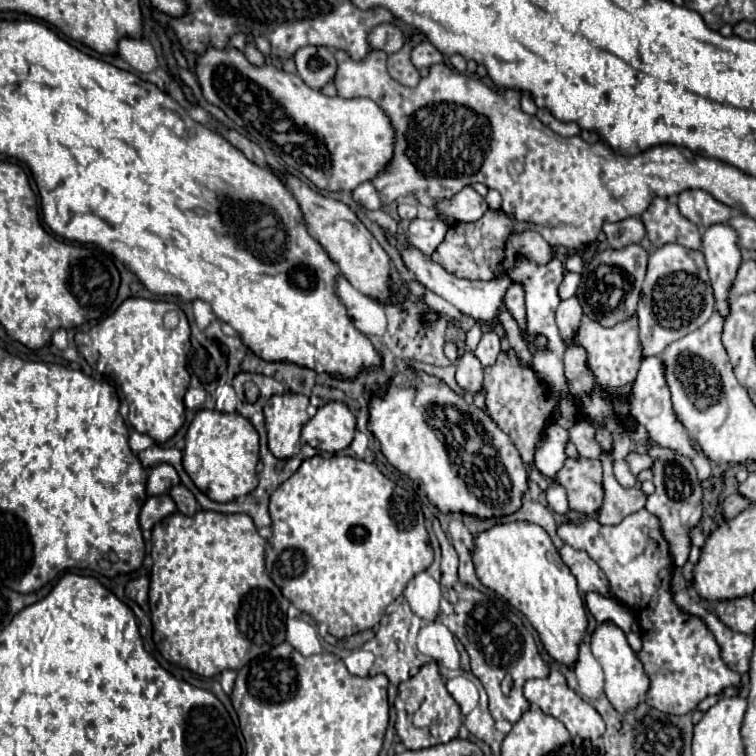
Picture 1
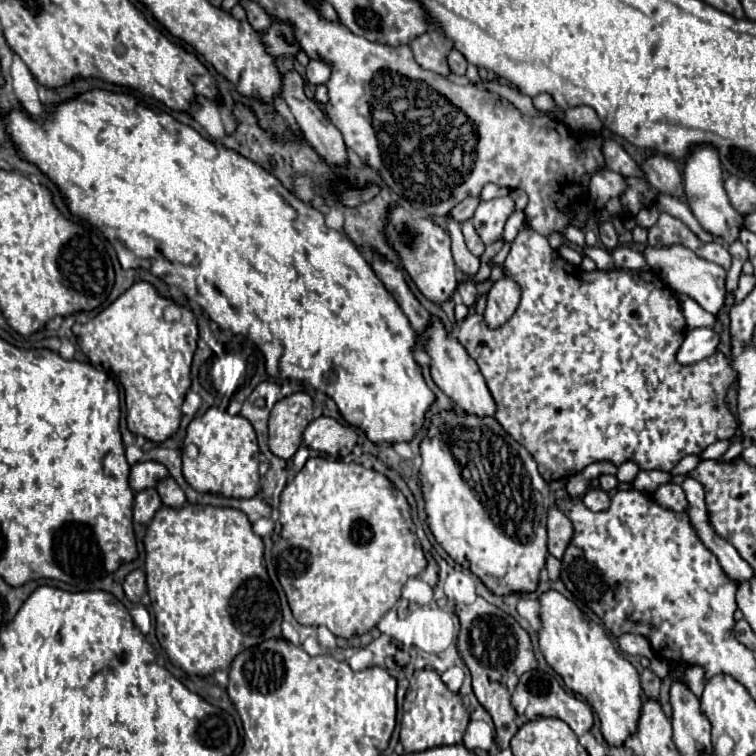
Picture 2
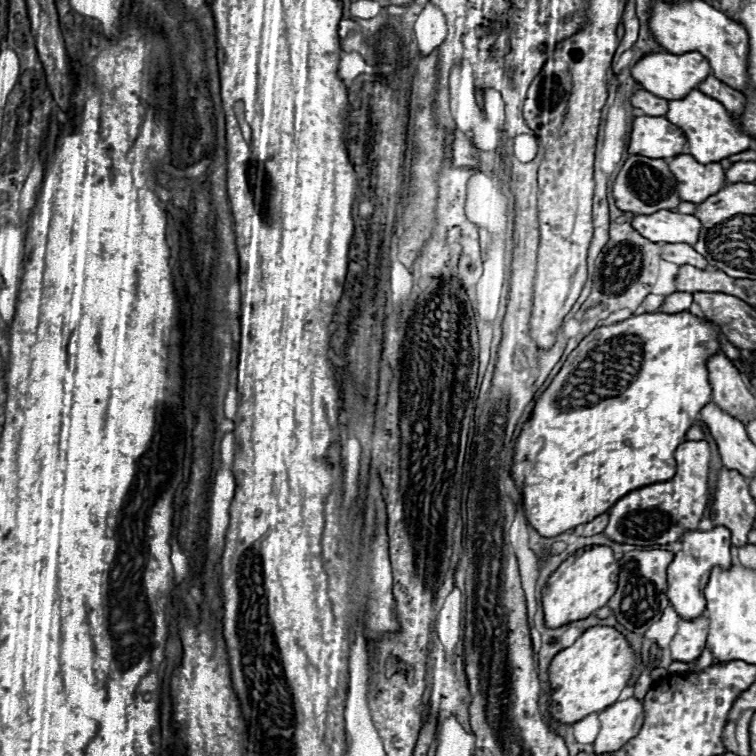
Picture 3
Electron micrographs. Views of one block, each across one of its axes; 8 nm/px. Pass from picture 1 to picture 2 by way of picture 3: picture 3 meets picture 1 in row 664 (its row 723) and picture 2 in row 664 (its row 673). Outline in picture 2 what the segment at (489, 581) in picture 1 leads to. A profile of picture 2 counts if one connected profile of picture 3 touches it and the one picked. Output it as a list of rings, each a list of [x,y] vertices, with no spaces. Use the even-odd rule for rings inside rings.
[[[550,590],[540,596],[540,618],[544,622],[540,638],[540,650],[546,662],[562,676],[564,684],[588,700],[590,708],[600,718],[600,732],[610,746],[624,746],[626,740],[636,734],[638,720],[644,704],[644,690],[638,670],[622,658],[604,628],[588,620],[574,602],[560,592]]]

